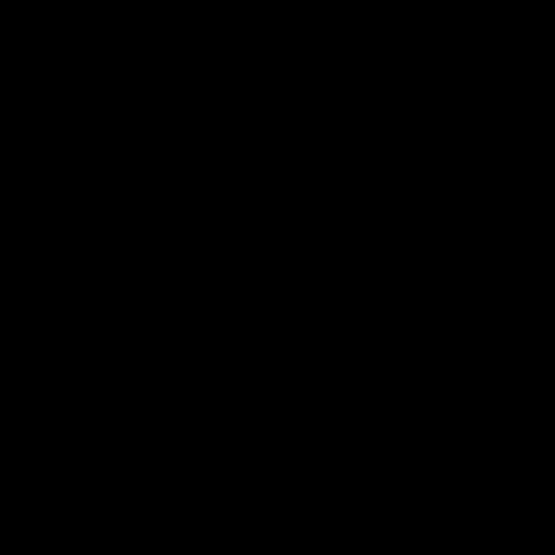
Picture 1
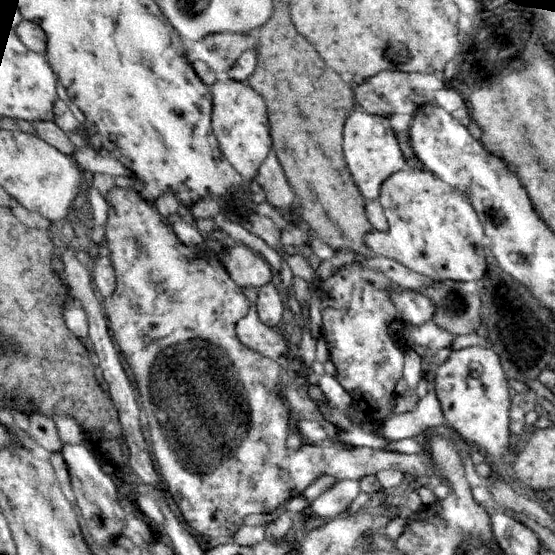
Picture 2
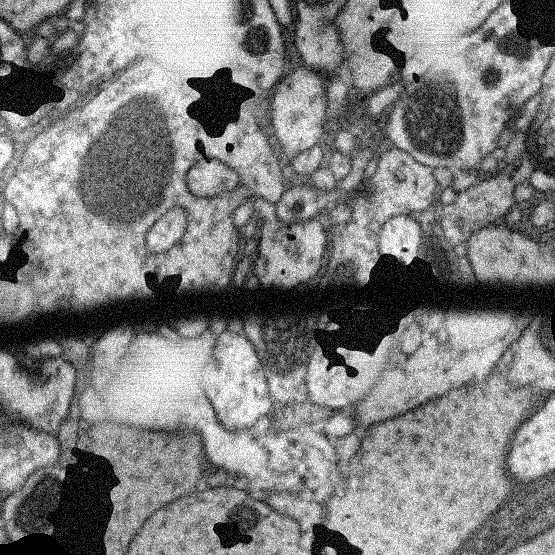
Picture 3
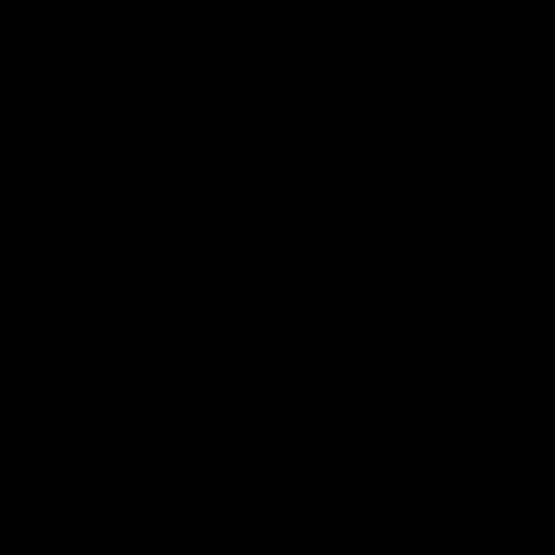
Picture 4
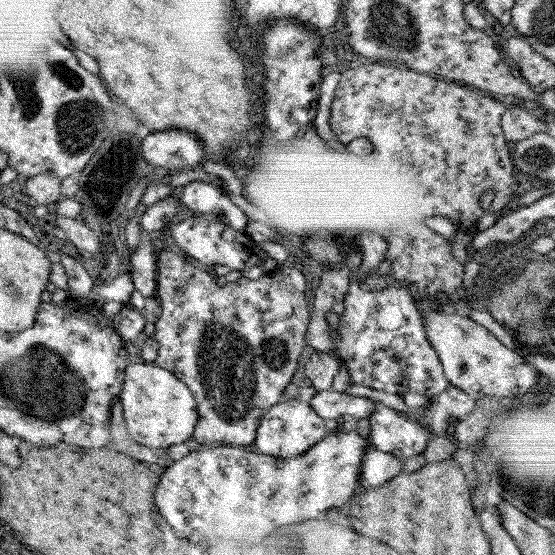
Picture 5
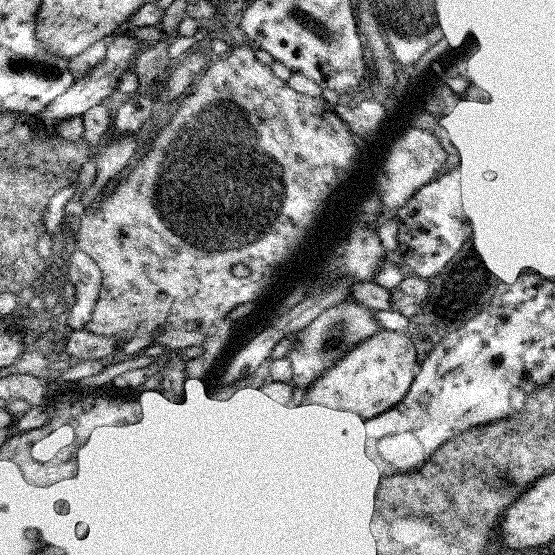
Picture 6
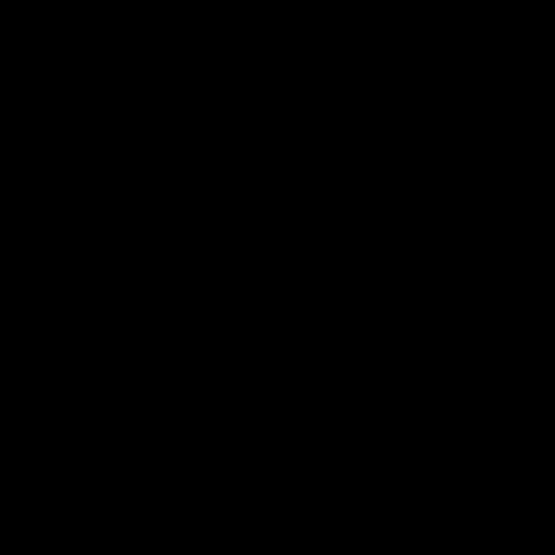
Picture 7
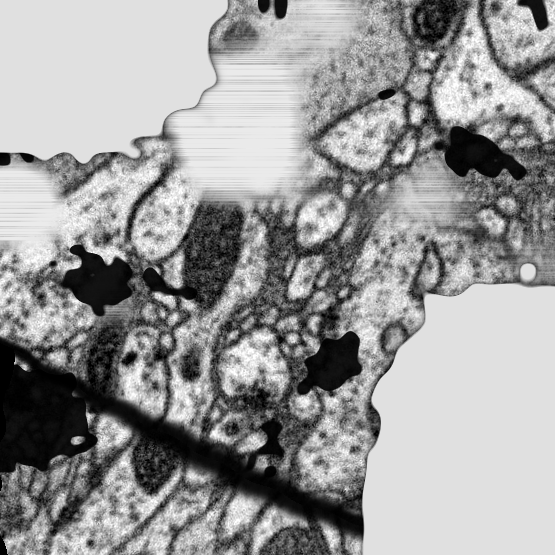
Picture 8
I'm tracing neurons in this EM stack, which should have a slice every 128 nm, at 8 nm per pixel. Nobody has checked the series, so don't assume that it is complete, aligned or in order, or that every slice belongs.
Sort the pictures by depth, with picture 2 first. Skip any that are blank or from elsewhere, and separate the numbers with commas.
2, 6, 8, 3, 5

